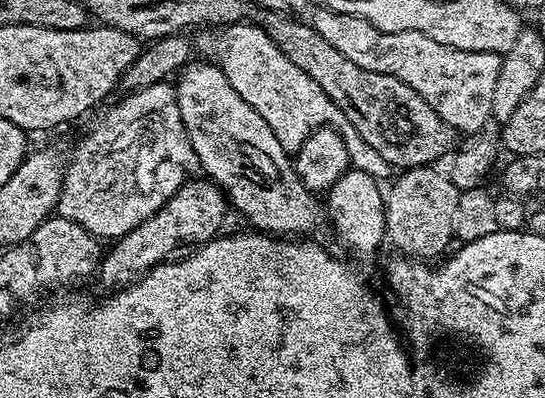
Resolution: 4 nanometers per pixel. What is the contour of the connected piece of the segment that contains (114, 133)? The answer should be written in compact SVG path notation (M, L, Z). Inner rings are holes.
M172 83L152 84L138 92L130 92L121 99L125 100L119 101L78 142L73 157L68 157L55 209L56 215L83 226L89 235L98 238L122 236L151 218L151 214L159 211L190 179L189 167L195 164L193 147L179 114L177 94Z

